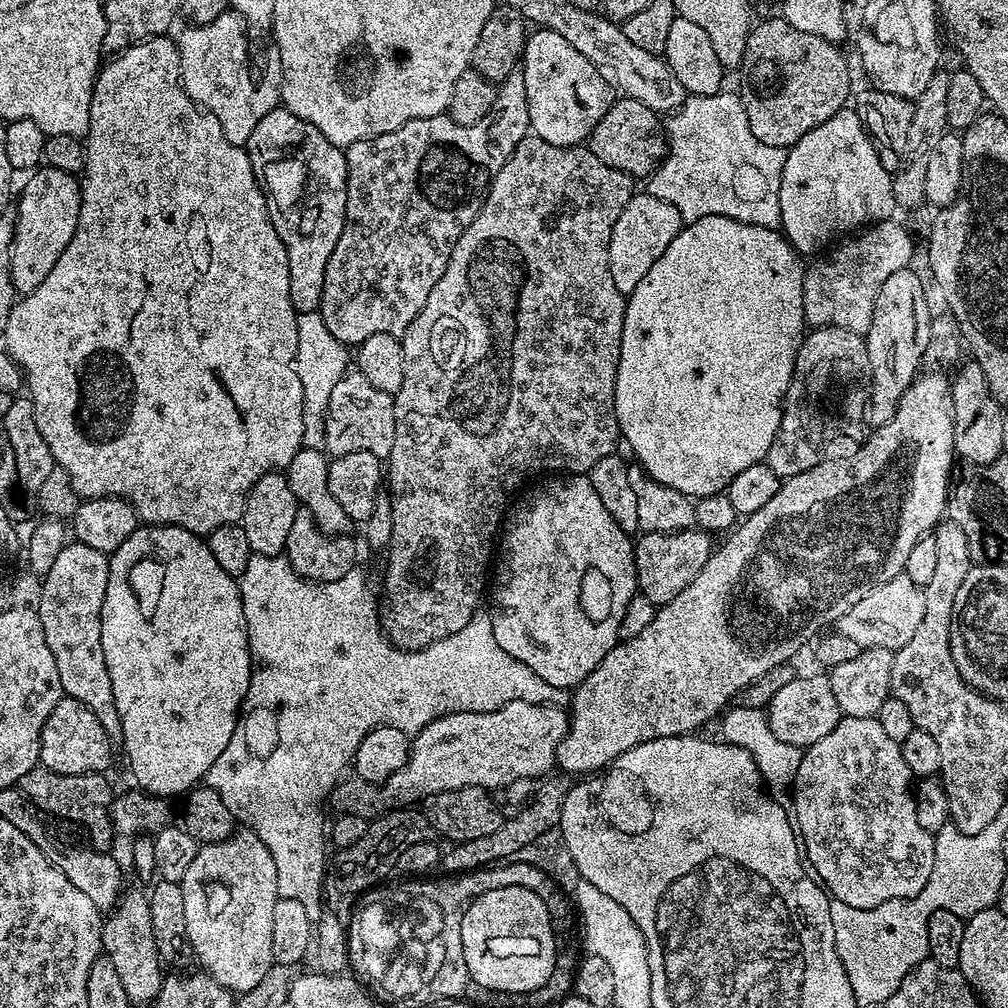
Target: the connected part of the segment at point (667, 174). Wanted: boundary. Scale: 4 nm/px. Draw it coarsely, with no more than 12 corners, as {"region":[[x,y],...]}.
{"region":[[735,91],[688,96],[646,180],[686,222],[780,228],[788,153]]}

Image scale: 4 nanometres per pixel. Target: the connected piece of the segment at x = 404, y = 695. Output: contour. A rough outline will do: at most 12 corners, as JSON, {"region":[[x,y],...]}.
{"region":[[363,567],[238,578],[252,677],[207,787],[322,915],[320,803],[371,728],[563,688],[478,610],[416,652]]}

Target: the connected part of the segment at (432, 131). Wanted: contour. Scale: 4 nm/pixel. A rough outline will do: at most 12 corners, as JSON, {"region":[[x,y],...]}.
{"region":[[524,73],[490,114],[346,149],[318,309],[403,337],[529,135]]}

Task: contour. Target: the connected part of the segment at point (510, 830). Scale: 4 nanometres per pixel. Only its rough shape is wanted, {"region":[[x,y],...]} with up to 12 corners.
{"region":[[547,777],[528,808],[483,838],[459,841],[441,869],[459,874],[511,859],[559,827],[573,777]]}

